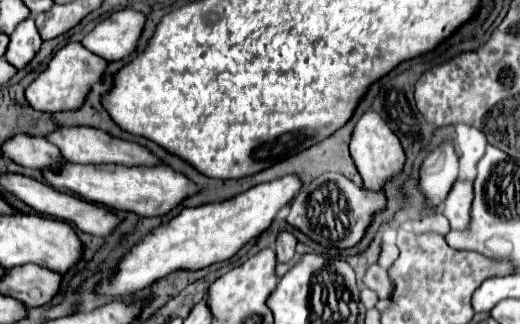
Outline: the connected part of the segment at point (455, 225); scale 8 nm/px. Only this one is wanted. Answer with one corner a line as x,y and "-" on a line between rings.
456,181
452,191
444,201
444,217
450,221
452,229
468,229
470,207
472,207
472,185
466,181

